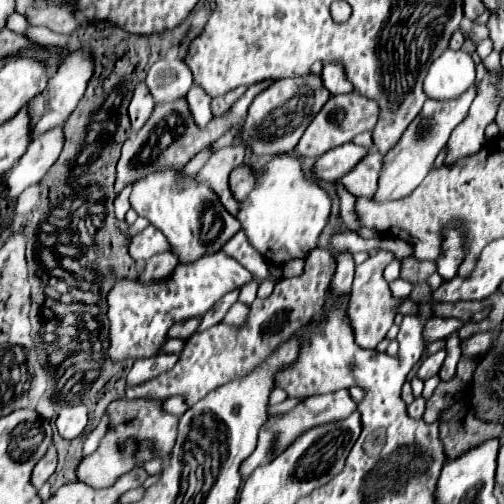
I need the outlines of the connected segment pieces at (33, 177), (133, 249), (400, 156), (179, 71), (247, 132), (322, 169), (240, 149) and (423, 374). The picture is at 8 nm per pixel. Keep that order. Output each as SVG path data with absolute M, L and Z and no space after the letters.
M62 126L32 140L28 150L6 174L6 182L4 182L4 188L8 188L6 198L16 200L26 188L38 184L42 176L48 172L48 168L56 162L56 156L60 156L62 144L64 144Z
M156 226L144 228L130 242L130 256L136 262L148 260L148 258L152 258L156 254L162 254L162 252L172 252L172 246L168 246L166 236Z
M470 88L460 98L450 100L450 102L436 102L436 100L424 102L422 112L408 126L408 130L404 132L400 142L384 156L378 192L374 196L376 200L396 200L396 198L404 198L410 192L414 192L414 188L426 178L426 174L434 166L434 160L436 160L438 152L444 148L444 144L448 142L450 132L466 118L474 96L476 96L476 88Z
M158 60L146 76L154 102L172 102L186 96L192 86L192 72L184 60Z
M306 74L298 78L280 78L264 92L260 92L248 108L248 116L240 130L240 140L258 156L292 152L302 138L308 124L314 120L316 112L330 98L320 76Z
M352 142L342 144L340 148L334 148L332 152L326 152L324 156L320 156L316 160L316 164L312 166L312 178L336 182L344 174L348 174L362 160L362 156L366 156L366 152L368 150L364 150Z
M226 146L212 154L212 158L204 164L204 168L198 172L198 180L206 180L214 192L220 196L220 202L226 206L230 214L240 212L240 202L232 196L228 188L228 176L237 163L243 163L245 146Z
M446 348L440 350L440 352L436 352L436 354L432 354L432 356L420 366L418 378L432 378L432 376L436 376L436 374L440 372L442 364L444 364L444 358L446 358Z

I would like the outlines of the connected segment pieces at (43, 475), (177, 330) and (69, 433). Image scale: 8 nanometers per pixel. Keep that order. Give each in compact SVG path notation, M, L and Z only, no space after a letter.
M50 446L48 452L46 452L46 456L44 456L44 458L36 464L36 468L32 470L32 486L34 486L36 490L40 490L42 484L54 474L54 470L56 470L56 448Z
M200 318L186 320L186 322L182 322L182 324L172 326L172 330L168 332L168 336L170 336L170 338L190 338L190 336L196 332L198 324L200 324Z
M82 404L62 408L56 418L58 432L66 440L74 440L76 436L80 436L86 428L86 422L88 422L88 410Z

